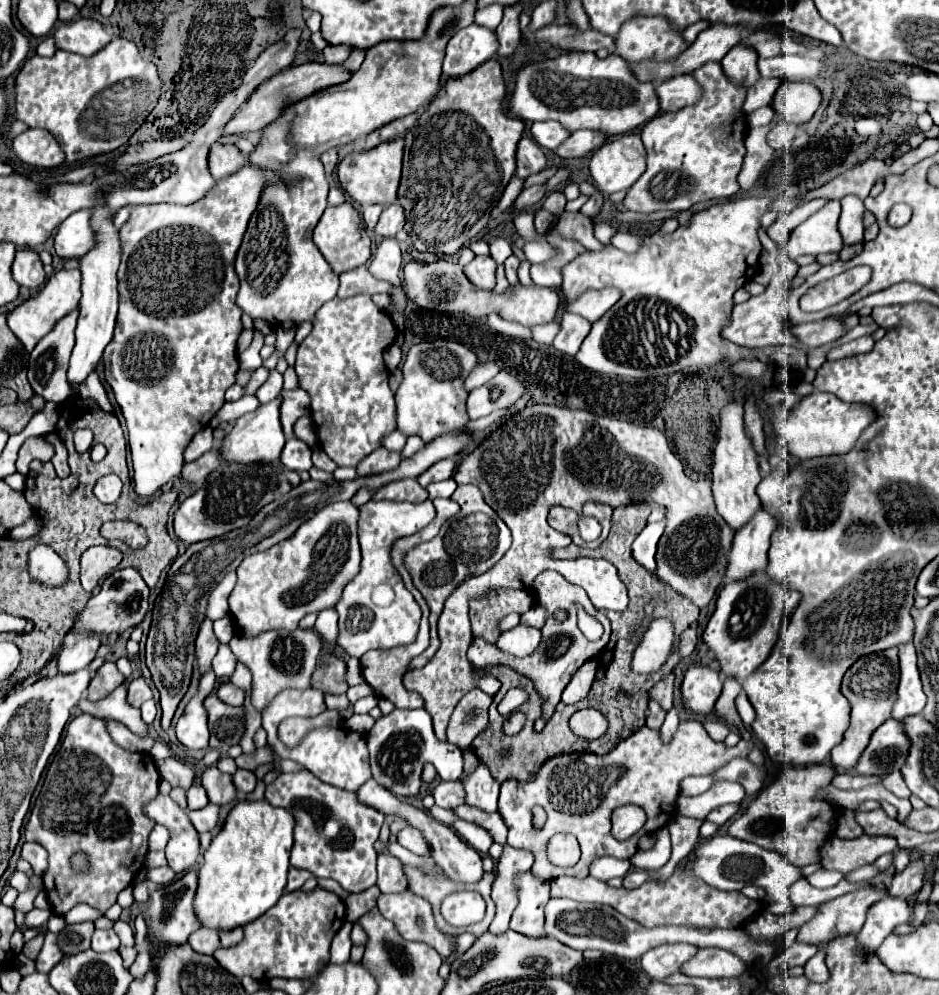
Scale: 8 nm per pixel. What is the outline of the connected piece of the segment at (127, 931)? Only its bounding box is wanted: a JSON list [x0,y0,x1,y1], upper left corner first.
[115,921,133,947]

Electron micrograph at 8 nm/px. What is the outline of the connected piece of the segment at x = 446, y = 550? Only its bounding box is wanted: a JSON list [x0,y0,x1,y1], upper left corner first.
[403,485,511,669]

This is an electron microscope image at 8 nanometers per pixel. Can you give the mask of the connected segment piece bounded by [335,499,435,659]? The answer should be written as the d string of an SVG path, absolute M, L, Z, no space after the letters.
M427 499L419 505L415 503L393 503L393 501L369 501L361 507L361 517L359 517L359 543L361 543L361 571L357 577L347 583L343 589L343 595L339 603L335 605L339 613L339 637L337 645L343 647L351 657L359 659L365 651L369 649L393 649L399 645L409 645L417 637L417 627L421 621L421 607L413 599L413 595L405 589L401 583L399 573L393 569L391 559L389 559L389 545L405 535L413 535L427 527L435 517L435 507Z

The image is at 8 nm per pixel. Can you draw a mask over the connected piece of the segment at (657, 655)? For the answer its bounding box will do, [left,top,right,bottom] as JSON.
[631,619,673,673]

